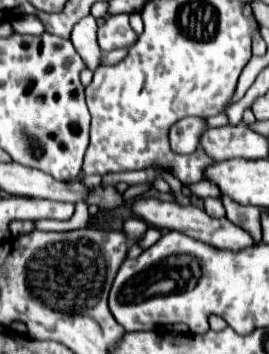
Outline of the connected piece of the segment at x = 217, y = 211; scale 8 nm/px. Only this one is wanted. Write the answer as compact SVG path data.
M213 197L205 199L205 211L207 211L209 217L225 217L223 203L219 199L213 199Z

